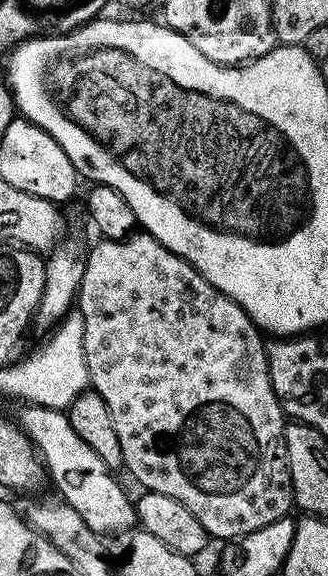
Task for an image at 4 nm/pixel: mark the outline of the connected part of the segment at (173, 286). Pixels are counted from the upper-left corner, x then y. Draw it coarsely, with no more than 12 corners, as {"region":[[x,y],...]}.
{"region":[[153,235],[86,251],[122,465],[212,539],[293,503],[265,338]]}

